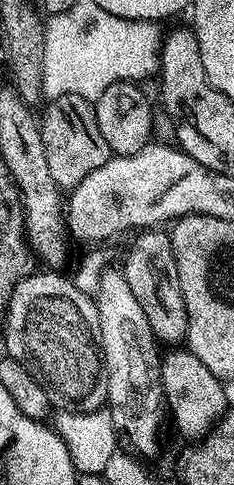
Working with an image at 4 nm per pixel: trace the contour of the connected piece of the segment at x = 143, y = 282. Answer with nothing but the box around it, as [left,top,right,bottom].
[121,228,187,343]

